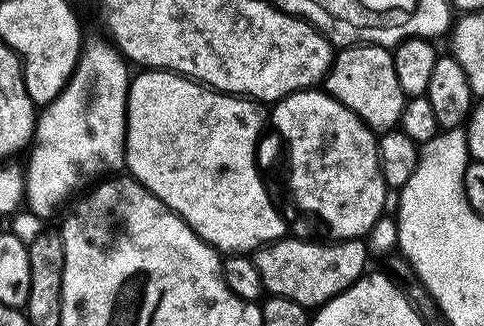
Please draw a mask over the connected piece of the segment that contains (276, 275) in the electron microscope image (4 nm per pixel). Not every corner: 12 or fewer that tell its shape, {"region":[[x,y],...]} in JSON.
{"region":[[365,240],[271,241],[269,296],[321,307],[367,272]]}

